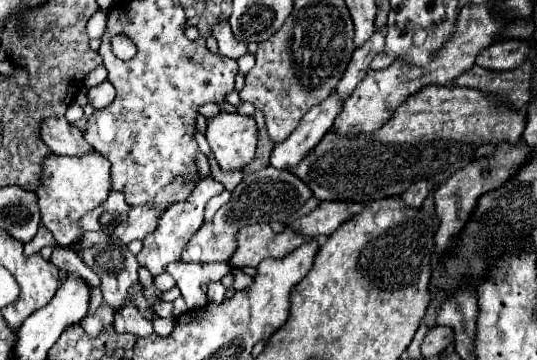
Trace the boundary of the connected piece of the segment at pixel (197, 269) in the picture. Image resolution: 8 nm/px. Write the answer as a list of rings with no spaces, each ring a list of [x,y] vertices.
[[[178,261],[165,268],[176,280],[188,310],[199,309],[207,304],[207,295],[201,289],[203,283],[221,281],[231,270],[231,265],[226,262],[201,264]]]

